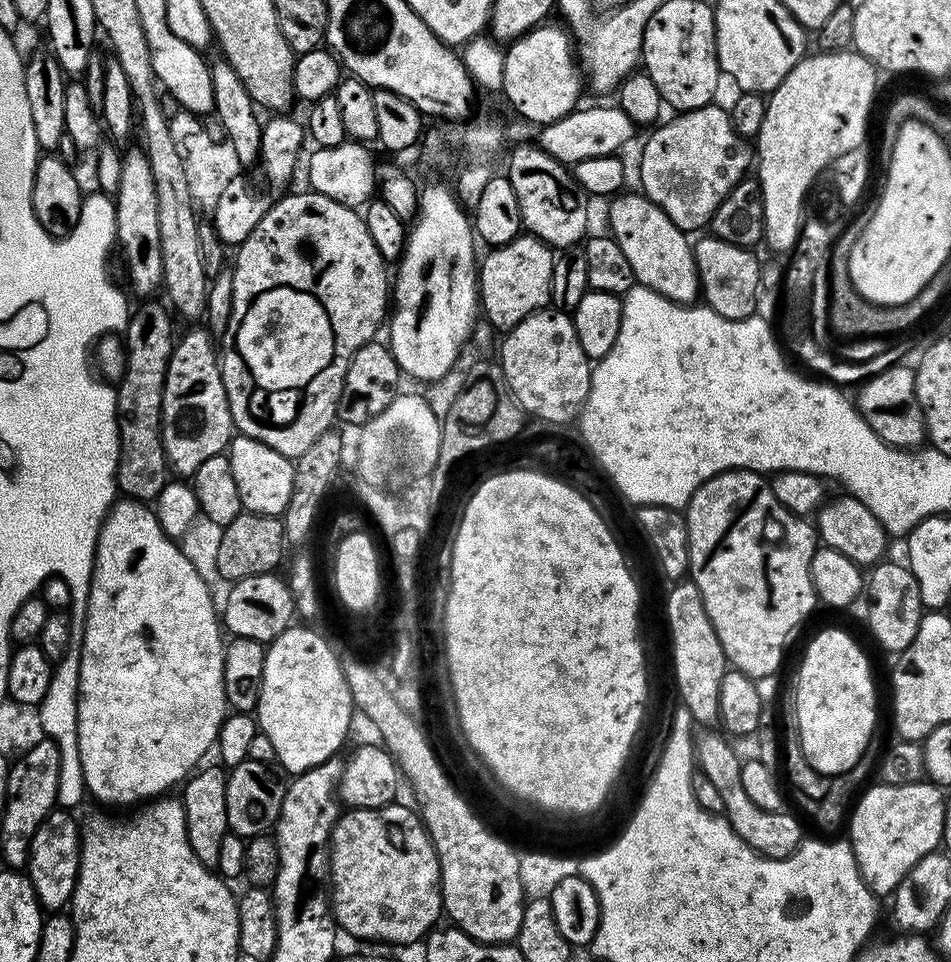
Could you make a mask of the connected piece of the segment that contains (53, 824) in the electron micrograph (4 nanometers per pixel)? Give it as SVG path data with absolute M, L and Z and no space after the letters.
M54 810L40 825L32 839L28 854L26 875L33 884L41 905L48 910L60 910L69 903L76 889L76 879L80 873L81 825L72 821L73 813L68 810Z

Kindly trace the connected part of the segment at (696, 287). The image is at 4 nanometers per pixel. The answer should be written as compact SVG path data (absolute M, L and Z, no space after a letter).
M623 196L611 201L607 231L622 246L622 254L626 254L630 270L636 275L636 284L644 284L681 306L691 305L695 301L692 299L700 296L700 279L689 237L647 196Z

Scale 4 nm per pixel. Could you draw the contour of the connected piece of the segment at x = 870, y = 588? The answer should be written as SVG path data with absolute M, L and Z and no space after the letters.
M878 562L870 571L866 580L866 598L871 604L868 620L871 632L877 642L886 650L899 654L913 644L914 636L920 628L924 607L917 579L905 563Z

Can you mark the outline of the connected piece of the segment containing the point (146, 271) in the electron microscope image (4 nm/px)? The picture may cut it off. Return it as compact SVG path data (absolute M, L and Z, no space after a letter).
M143 150L123 153L121 180L114 195L116 206L116 244L124 255L128 267L127 287L137 292L140 298L152 298L161 291L164 283L162 250L158 236L158 190L154 186L154 170L150 170L148 154Z

